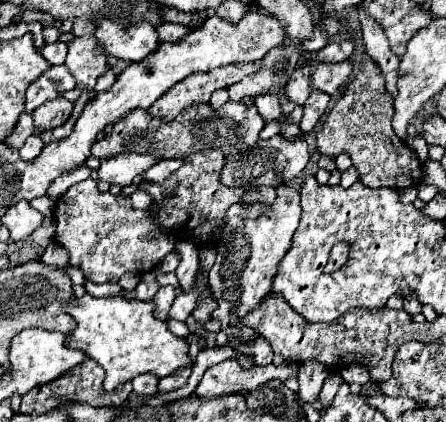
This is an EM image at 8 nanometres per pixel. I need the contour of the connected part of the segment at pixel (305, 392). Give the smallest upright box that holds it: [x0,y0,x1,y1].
[297,362,327,406]

